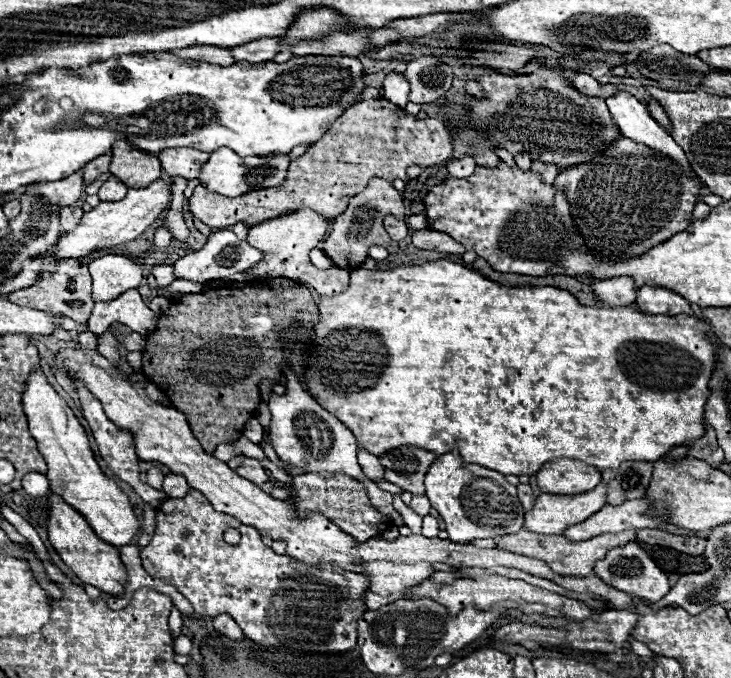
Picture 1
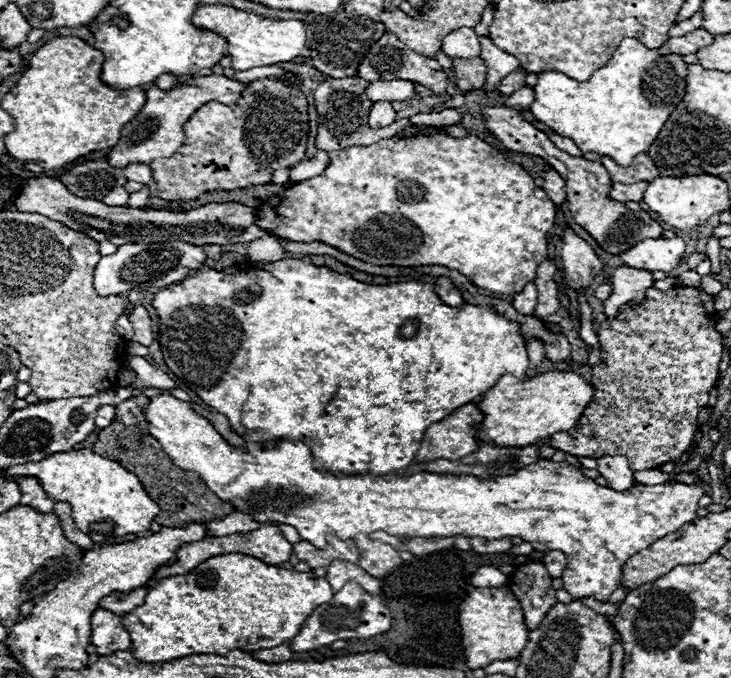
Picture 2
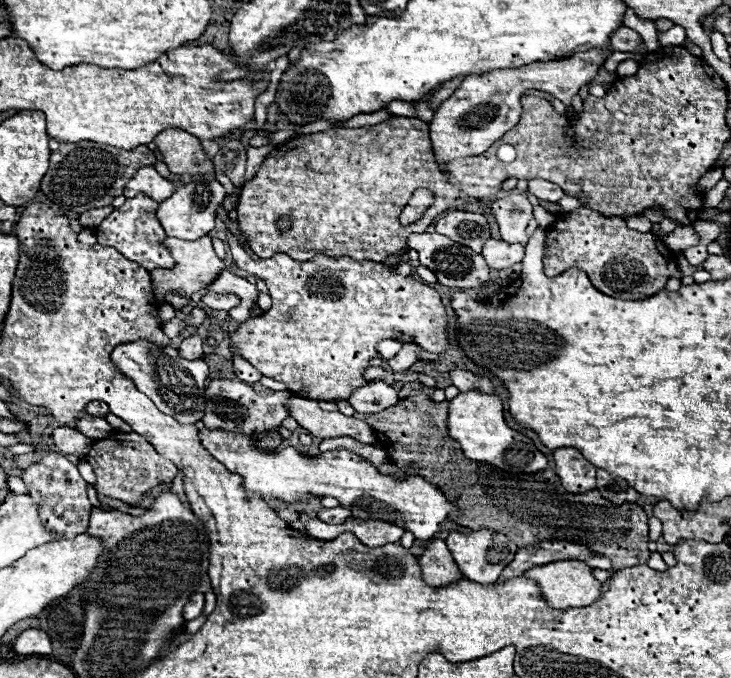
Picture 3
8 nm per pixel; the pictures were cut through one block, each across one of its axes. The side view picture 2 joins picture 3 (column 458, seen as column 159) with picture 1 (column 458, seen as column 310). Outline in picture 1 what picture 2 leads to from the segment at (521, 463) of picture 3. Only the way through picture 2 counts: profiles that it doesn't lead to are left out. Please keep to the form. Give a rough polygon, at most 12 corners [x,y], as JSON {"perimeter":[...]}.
{"perimeter":[[434,460],[426,496],[452,542],[516,534],[516,486],[494,470]]}

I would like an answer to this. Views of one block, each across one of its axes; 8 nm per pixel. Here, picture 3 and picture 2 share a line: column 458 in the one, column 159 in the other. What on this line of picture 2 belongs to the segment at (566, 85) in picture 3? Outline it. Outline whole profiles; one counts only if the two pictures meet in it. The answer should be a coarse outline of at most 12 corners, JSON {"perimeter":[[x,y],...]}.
{"perimeter":[[226,76],[148,88],[144,110],[108,154],[114,168],[170,158],[206,102],[234,104]]}

